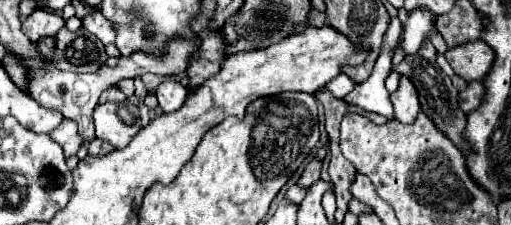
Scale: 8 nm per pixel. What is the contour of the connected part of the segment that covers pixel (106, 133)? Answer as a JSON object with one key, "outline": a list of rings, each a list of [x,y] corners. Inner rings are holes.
{"outline":[[[98,104],[94,110],[94,124],[96,124],[96,138],[110,142],[114,148],[126,148],[130,144],[130,140],[138,134],[138,130],[142,128],[140,116],[134,108],[134,116],[132,116],[132,124],[126,124],[120,118],[120,104]]]}

